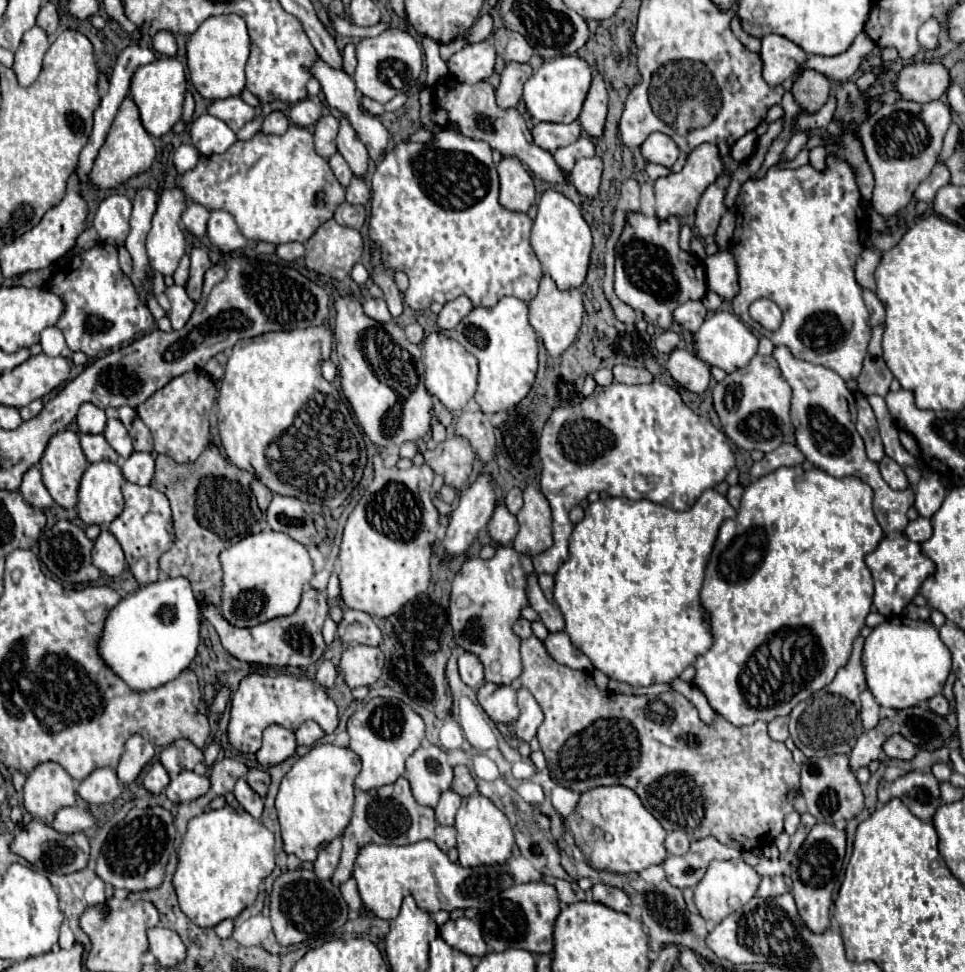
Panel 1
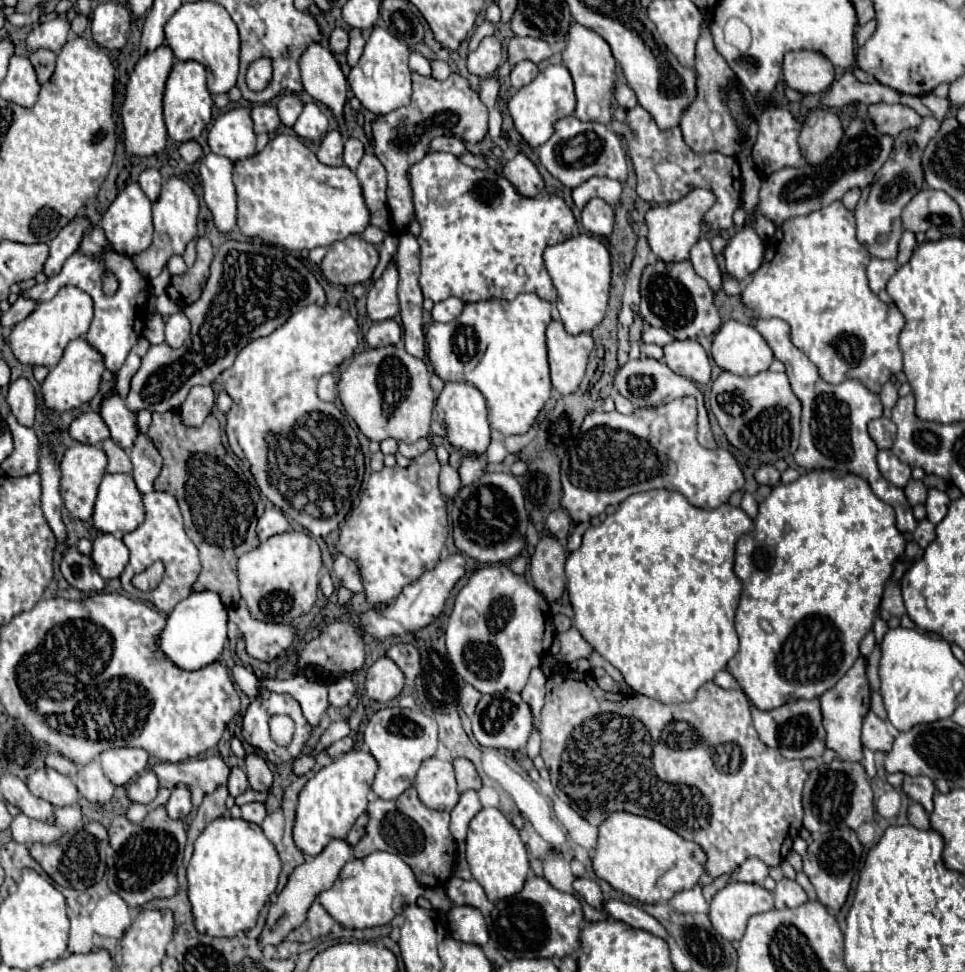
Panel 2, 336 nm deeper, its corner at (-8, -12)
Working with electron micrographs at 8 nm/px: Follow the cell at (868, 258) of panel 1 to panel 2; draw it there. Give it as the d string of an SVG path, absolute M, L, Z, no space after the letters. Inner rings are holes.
M923 117L923 123L919 127L901 131L895 137L895 145L893 145L893 151L887 163L875 175L875 181L869 191L869 199L857 215L857 239L877 259L891 259L891 261L897 259L899 239L903 233L901 211L925 187L925 173L923 173L921 157L929 141L937 135L939 127L941 127L941 121L937 121L935 117Z

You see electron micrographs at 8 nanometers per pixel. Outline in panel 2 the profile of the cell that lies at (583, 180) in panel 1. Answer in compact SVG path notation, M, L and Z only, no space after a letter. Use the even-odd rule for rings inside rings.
M595 197L583 207L581 223L593 235L609 235L613 231L613 207Z

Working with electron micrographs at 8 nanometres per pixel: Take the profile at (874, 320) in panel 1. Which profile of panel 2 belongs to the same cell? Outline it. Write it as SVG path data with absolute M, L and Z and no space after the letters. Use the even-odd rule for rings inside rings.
M871 259L869 267L867 267L867 279L869 279L869 287L873 293L879 293L885 289L887 281L891 279L891 275L897 271L897 263L895 261L885 261L885 259Z

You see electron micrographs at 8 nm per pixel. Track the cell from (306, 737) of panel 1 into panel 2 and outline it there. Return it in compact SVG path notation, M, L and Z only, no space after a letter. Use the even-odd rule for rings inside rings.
M347 737L347 739L335 741L335 743L327 749L327 753L335 759L335 757L339 757L341 753L347 753L347 751L351 751L351 749L353 749L353 741L351 741L351 737Z

